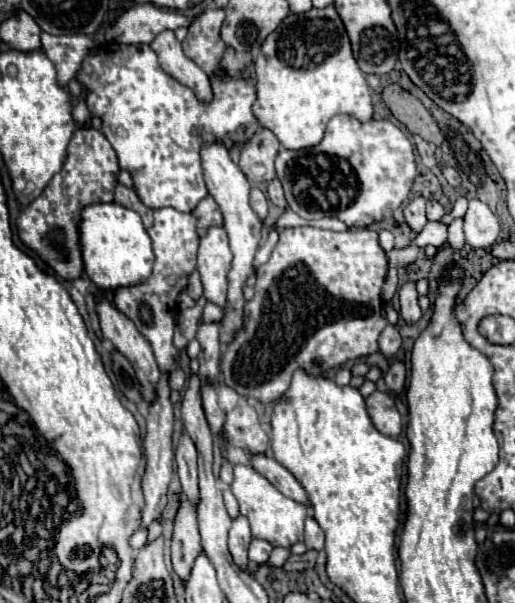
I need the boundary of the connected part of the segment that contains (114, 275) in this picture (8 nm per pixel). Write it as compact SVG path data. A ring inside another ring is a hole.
M91 204L83 208L81 214L81 250L85 262L85 274L99 288L99 292L109 292L117 288L127 288L141 284L149 278L153 266L151 238L141 224L141 216L119 204Z

